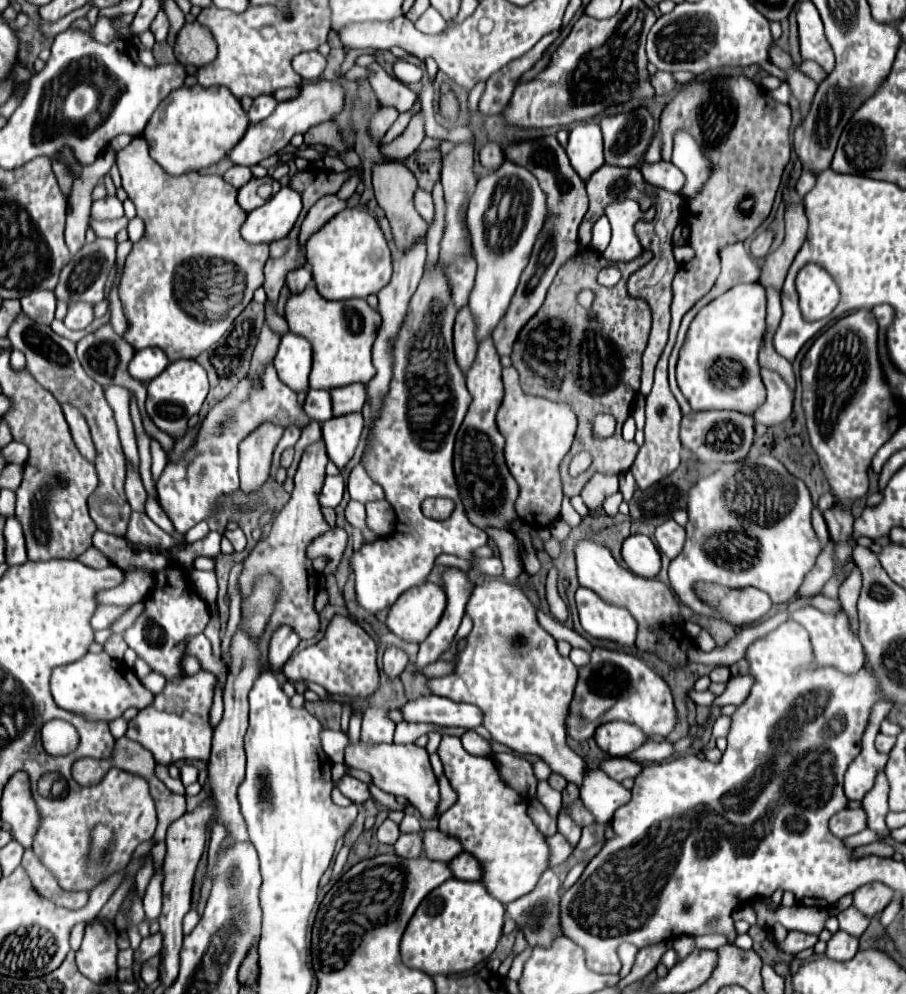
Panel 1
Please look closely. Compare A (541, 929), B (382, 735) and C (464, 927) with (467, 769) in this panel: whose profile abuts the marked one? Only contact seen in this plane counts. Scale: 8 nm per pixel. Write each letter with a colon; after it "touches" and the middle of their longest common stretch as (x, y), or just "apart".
A: touches (531, 890)
B: apart
C: touches (491, 894)

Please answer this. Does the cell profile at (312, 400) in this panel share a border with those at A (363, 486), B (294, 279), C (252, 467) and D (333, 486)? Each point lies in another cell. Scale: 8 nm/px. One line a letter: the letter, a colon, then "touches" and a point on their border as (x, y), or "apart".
A: apart
B: apart
C: apart
D: apart

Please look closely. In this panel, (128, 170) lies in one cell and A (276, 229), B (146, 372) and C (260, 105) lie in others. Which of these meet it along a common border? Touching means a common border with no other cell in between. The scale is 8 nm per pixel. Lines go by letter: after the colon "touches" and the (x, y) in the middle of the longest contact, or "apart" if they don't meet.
A: touches (246, 240)
B: touches (158, 348)
C: apart

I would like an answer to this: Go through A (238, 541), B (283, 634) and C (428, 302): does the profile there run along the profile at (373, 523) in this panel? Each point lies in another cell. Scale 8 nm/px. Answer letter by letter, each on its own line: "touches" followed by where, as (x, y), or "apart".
A: apart
B: apart
C: touches (390, 506)

